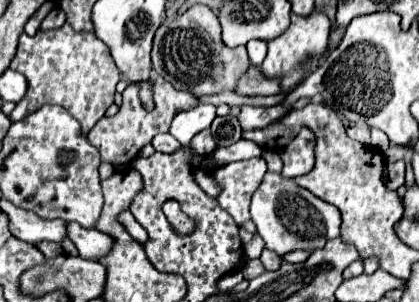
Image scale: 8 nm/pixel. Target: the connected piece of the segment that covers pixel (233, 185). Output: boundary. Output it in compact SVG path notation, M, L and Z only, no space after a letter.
M262 157L234 161L210 171L212 179L220 185L216 201L226 209L238 225L250 221L250 199L260 187L268 167Z

